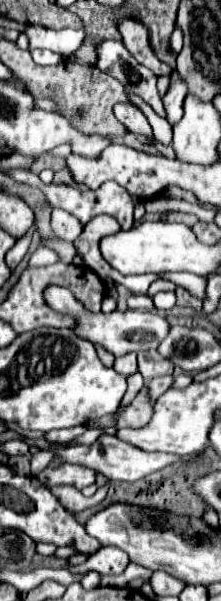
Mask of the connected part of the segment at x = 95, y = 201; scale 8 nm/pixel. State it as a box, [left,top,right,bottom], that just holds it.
[43,182,135,230]

